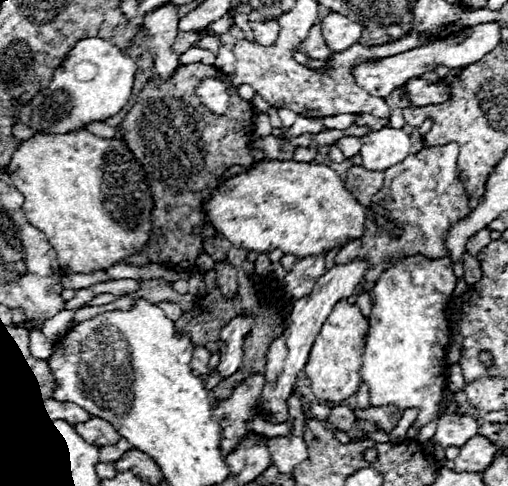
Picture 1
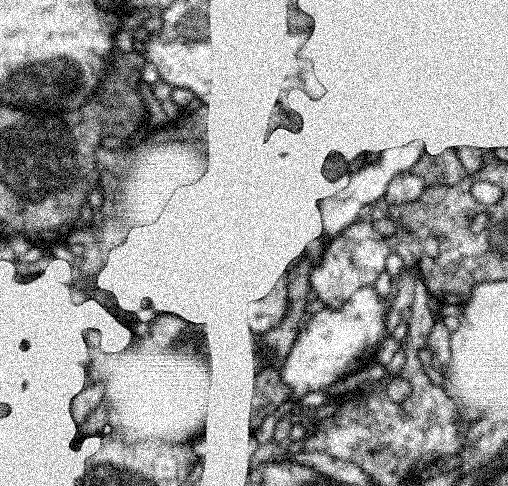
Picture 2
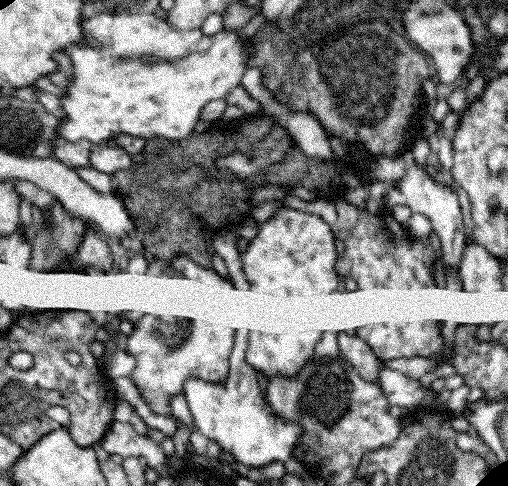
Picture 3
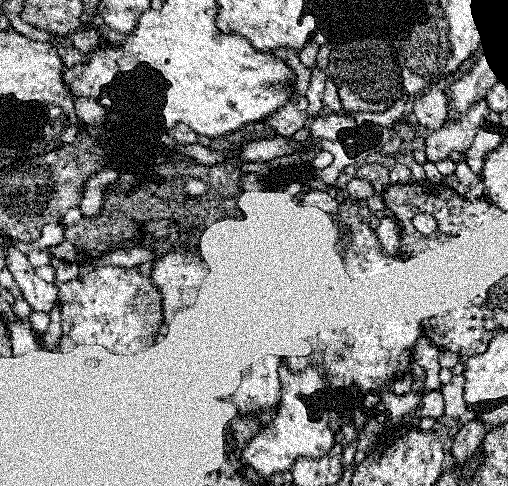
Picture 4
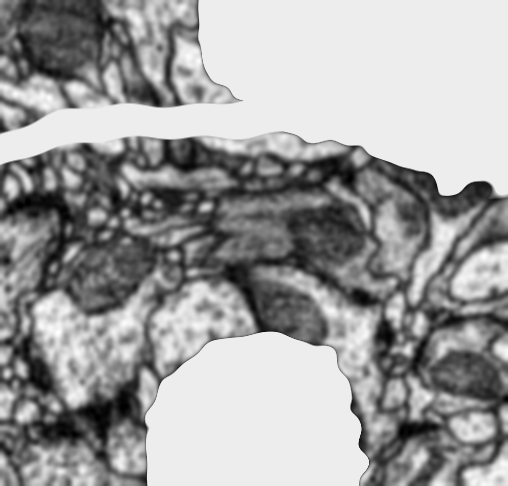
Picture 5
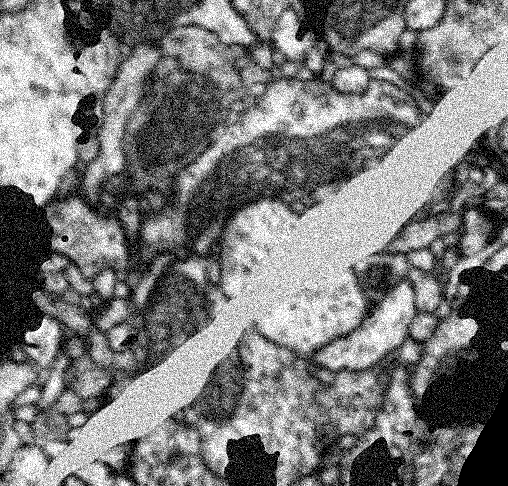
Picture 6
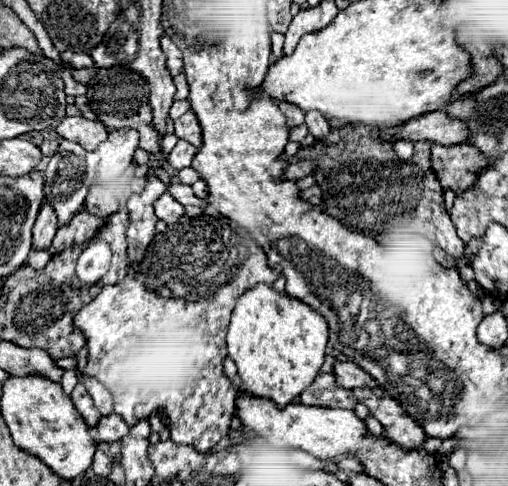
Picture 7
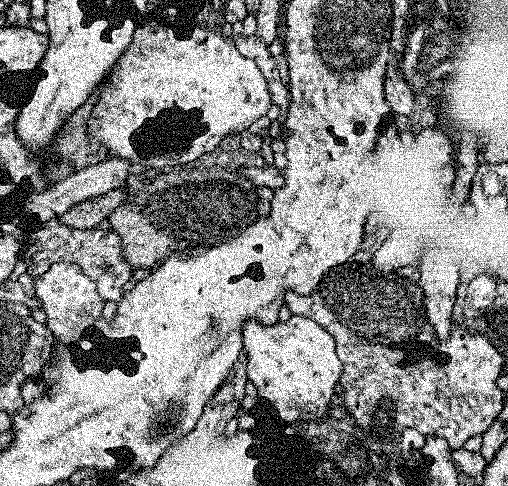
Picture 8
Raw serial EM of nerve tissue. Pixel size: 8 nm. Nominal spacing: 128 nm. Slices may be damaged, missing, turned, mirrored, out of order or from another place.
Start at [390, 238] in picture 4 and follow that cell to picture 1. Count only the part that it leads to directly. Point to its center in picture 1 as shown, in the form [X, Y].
[405, 363]

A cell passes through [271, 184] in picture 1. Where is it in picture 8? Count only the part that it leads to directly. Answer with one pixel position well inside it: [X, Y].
[293, 366]

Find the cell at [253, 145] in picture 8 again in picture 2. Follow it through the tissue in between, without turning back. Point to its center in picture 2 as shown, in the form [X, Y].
[181, 97]

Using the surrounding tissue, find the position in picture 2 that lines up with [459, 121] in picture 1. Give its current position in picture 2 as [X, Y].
[115, 445]

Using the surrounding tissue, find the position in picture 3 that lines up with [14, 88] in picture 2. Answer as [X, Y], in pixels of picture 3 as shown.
[344, 5]

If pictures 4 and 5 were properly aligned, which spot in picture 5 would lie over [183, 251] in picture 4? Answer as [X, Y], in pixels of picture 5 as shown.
[258, 272]

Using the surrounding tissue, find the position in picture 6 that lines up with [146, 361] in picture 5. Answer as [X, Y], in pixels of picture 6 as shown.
[296, 350]

